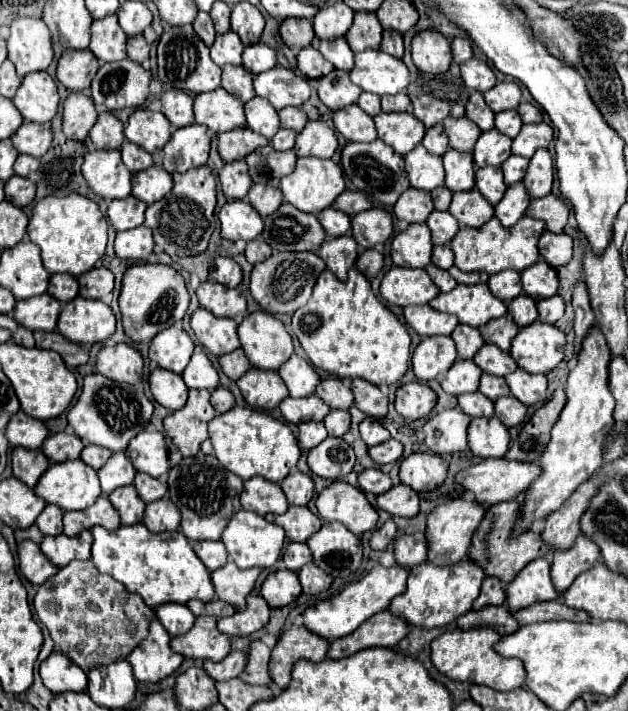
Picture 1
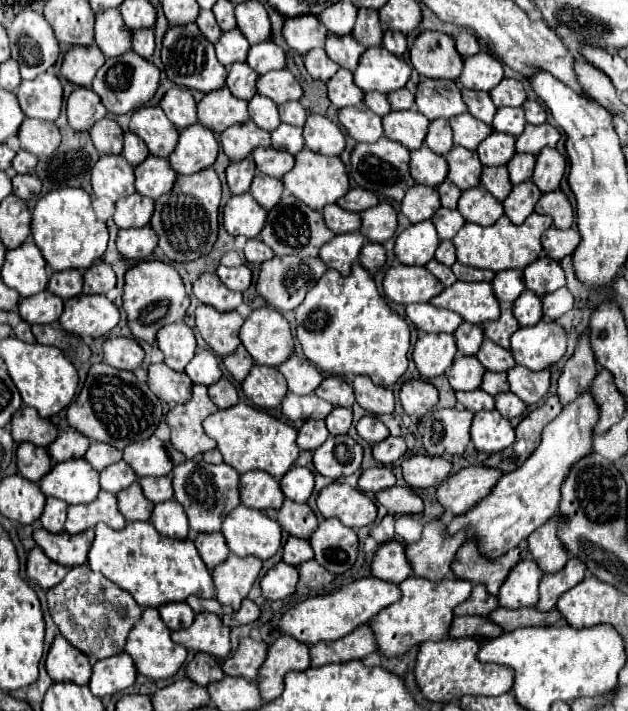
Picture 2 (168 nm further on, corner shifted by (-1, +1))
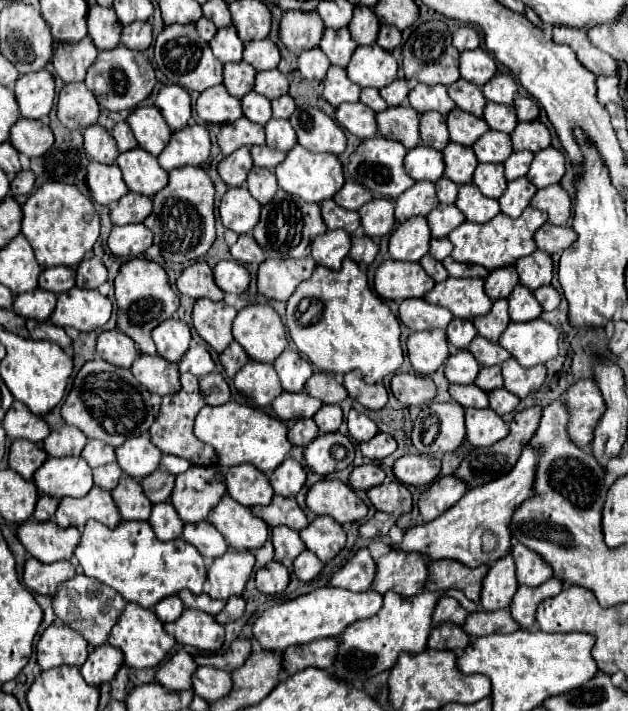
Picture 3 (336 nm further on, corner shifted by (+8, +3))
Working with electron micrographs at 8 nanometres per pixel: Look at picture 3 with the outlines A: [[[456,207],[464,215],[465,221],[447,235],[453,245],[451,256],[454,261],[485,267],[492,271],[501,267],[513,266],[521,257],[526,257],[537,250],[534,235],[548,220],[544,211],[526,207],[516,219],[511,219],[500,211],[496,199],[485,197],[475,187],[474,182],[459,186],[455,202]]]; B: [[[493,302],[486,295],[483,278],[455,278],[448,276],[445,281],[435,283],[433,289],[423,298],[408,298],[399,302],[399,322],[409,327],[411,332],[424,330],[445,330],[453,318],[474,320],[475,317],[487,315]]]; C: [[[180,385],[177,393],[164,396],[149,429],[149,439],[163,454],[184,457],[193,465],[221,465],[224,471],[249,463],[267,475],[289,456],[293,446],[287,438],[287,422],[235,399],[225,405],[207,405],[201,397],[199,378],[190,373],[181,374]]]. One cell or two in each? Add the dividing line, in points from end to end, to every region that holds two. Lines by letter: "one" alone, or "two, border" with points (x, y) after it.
A: two, border (500, 212), (484, 222), (465, 220)
B: two, border (422, 298), (432, 304), (445, 307), (454, 317)
C: two, border (206, 405), (195, 415), (192, 430), (203, 442), (206, 442), (213, 448), (217, 464)

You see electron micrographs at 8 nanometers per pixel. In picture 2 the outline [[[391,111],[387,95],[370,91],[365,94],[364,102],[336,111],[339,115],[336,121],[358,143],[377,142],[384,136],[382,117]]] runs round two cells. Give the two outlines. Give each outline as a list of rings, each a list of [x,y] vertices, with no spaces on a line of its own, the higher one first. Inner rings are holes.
[[[370,91],[365,94],[364,105],[367,105],[368,109],[371,109],[376,115],[380,115],[380,117],[388,115],[392,111],[387,95],[377,91]]]
[[[364,102],[355,106],[343,107],[343,110],[336,111],[339,119],[337,123],[358,143],[377,142],[384,136],[382,117],[368,109]]]

